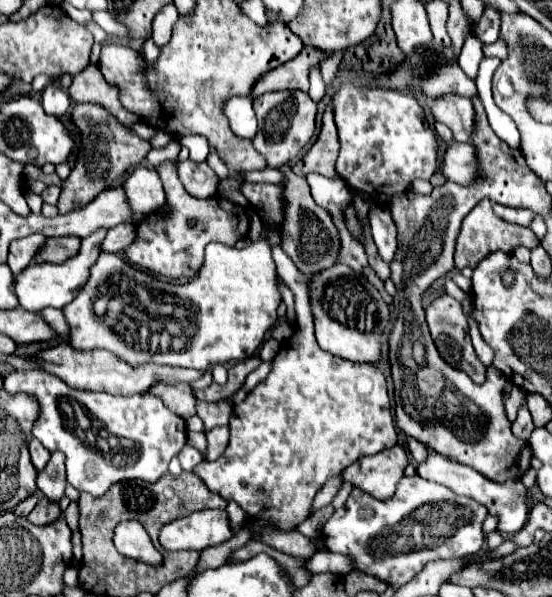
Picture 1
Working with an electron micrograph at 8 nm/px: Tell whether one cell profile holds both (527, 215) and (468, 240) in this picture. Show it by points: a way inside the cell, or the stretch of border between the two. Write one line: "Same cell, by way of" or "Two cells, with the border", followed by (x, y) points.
Two cells, with the border (492, 203), (495, 214), (503, 220), (519, 224), (519, 226), (530, 227)

